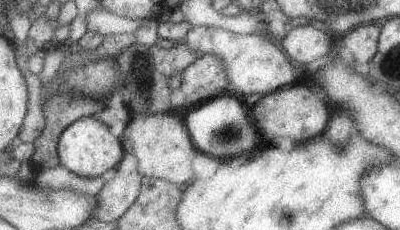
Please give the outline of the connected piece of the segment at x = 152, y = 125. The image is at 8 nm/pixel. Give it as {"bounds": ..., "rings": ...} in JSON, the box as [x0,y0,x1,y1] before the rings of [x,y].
{"bounds":[127,113,199,183],"rings":[[[177,113],[151,114],[134,118],[127,131],[133,153],[140,159],[141,173],[146,177],[163,178],[173,183],[189,183],[195,177],[193,163],[199,155],[187,121]]]}

